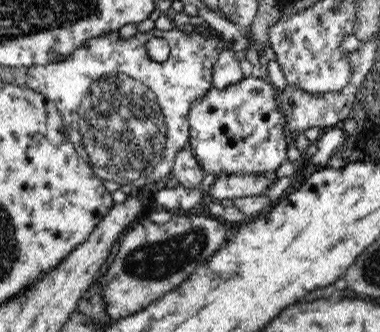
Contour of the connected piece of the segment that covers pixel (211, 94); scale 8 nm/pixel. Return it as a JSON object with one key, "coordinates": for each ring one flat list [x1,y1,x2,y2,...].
{"coordinates":[[256,73,224,89,212,87,190,107,189,145,198,164,205,172,232,174,261,174,276,171,286,159,289,145,286,120,282,114,272,84]]}

